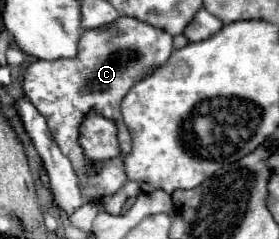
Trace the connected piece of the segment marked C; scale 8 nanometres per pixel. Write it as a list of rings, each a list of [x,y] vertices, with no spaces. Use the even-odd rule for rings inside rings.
[[[119,17],[117,23],[113,21],[111,25],[105,25],[105,27],[99,27],[99,29],[87,29],[81,39],[79,39],[79,53],[75,59],[57,59],[57,61],[33,61],[25,73],[25,81],[23,81],[23,91],[25,95],[31,99],[31,103],[37,107],[37,111],[47,119],[47,125],[51,129],[51,135],[55,139],[55,143],[61,147],[61,151],[69,157],[69,161],[73,163],[75,167],[75,173],[79,177],[79,187],[81,187],[81,195],[85,201],[99,201],[107,195],[113,195],[119,187],[125,185],[127,181],[127,175],[123,171],[123,157],[131,151],[131,135],[129,135],[129,129],[127,125],[123,123],[121,119],[121,113],[119,113],[119,105],[121,105],[121,99],[125,97],[125,93],[129,93],[129,89],[141,81],[143,77],[151,75],[159,65],[163,65],[163,61],[169,59],[173,51],[173,37],[165,31],[165,29],[159,29],[159,27],[153,27],[153,25],[147,25],[135,17]],[[89,109],[97,109],[97,113],[101,113],[103,117],[109,117],[117,123],[119,127],[119,145],[121,145],[121,151],[123,155],[117,157],[117,159],[111,159],[107,163],[95,163],[91,165],[85,157],[83,157],[83,151],[77,143],[77,129],[79,129],[79,123],[83,119],[83,115],[89,111]]]

